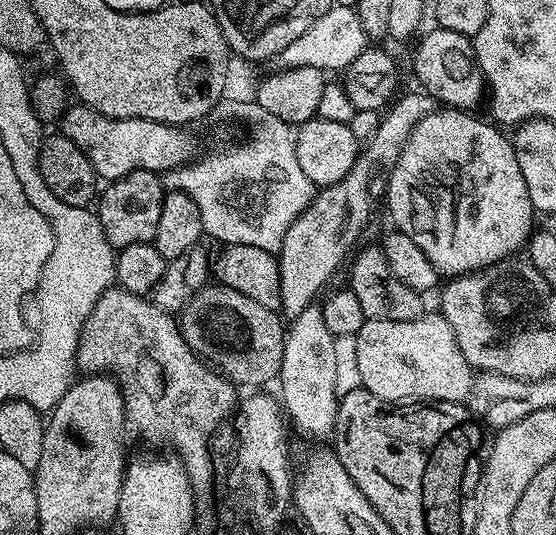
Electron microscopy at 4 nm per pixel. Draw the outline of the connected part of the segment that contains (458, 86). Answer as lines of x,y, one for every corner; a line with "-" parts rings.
439,26
433,30
429,35
419,36
415,44
416,57
412,61
412,71
421,83
419,86
423,94
432,96
437,104
448,109
476,109
472,107
478,106
479,103
481,106
486,95
486,84
476,60
472,39

